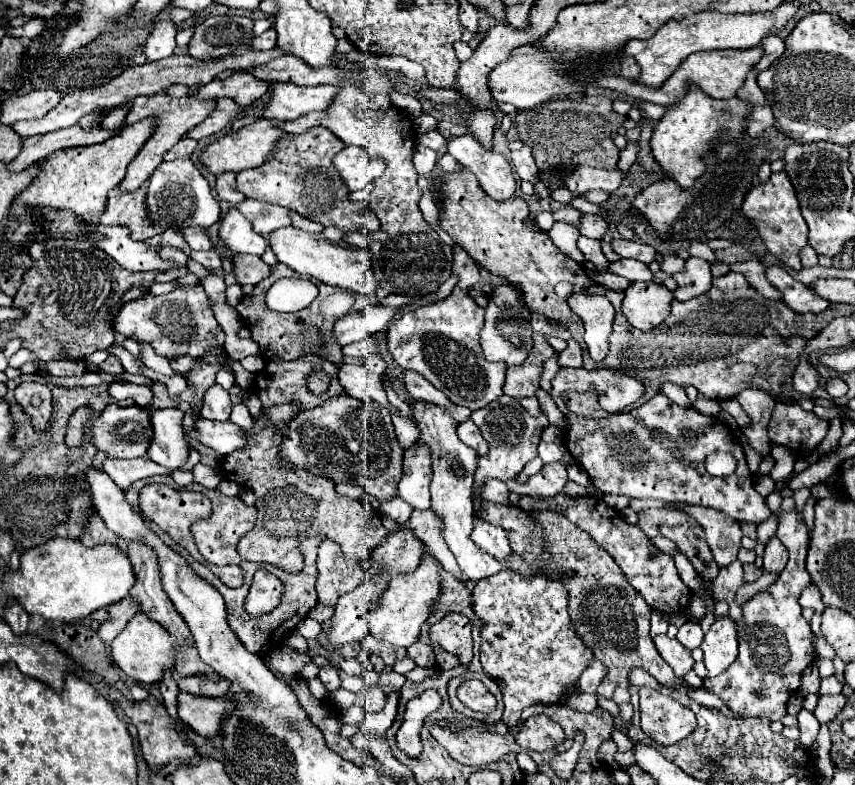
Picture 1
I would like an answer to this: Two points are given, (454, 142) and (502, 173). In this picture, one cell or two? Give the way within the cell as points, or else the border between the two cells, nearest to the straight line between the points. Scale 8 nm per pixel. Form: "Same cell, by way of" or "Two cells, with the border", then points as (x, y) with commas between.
Same cell, by way of (476, 163)

